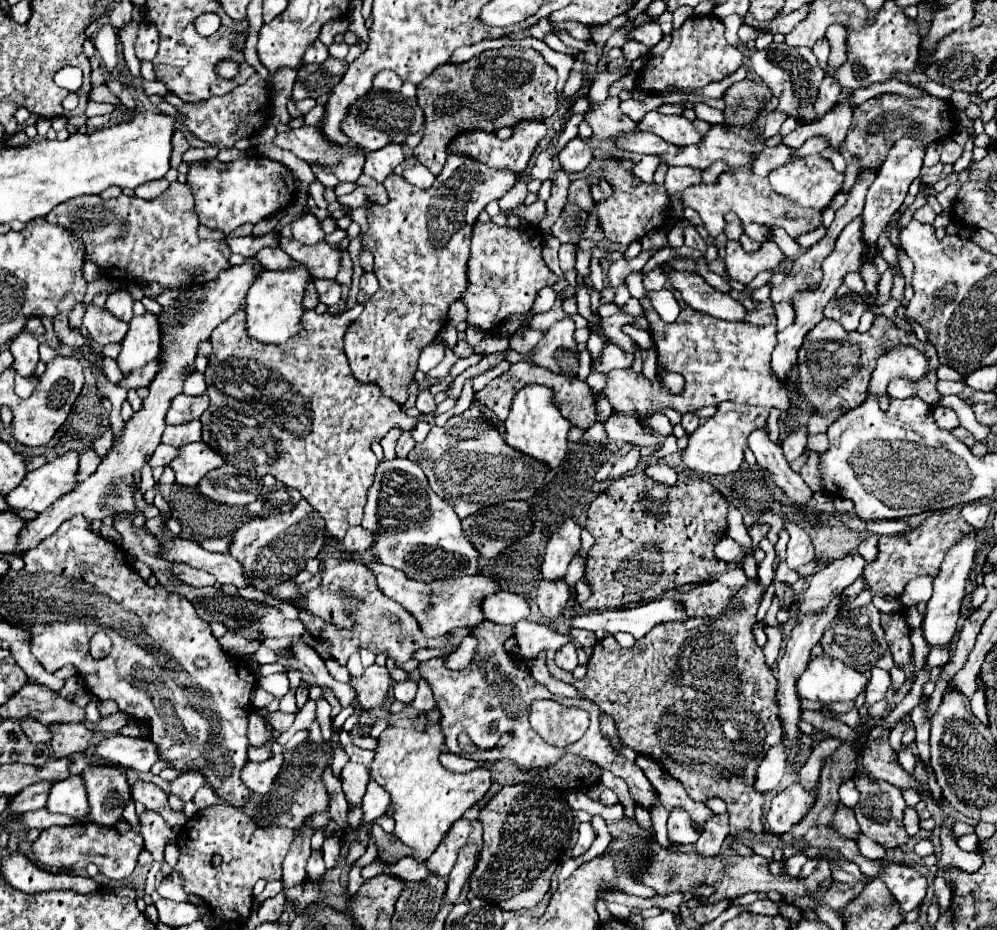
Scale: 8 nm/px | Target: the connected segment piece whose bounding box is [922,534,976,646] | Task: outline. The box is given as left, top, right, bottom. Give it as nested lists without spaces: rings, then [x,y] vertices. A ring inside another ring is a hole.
[[[970,534],[970,538],[964,538],[950,554],[946,554],[946,564],[942,564],[942,574],[938,574],[938,580],[934,580],[934,594],[928,600],[928,610],[922,622],[924,638],[928,640],[930,646],[950,646],[954,640],[954,634],[958,630],[958,618],[960,618],[960,608],[962,608],[962,598],[966,590],[966,578],[970,574],[972,562],[974,562],[974,542],[976,534]]]

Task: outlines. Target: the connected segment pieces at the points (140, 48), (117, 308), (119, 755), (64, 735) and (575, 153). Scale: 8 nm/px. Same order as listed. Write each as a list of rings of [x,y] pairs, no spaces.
[[[140,22],[138,38],[136,38],[136,56],[140,60],[152,60],[158,50],[158,32],[150,22]]]
[[[116,290],[108,296],[106,310],[122,322],[130,322],[132,320],[132,304],[134,304],[134,300],[126,290]]]
[[[116,734],[112,738],[106,738],[98,744],[96,756],[104,756],[112,762],[118,762],[122,766],[128,766],[138,772],[148,772],[154,762],[160,760],[158,746],[148,738],[130,738]]]
[[[54,724],[50,726],[54,732],[52,752],[54,758],[64,758],[76,752],[84,752],[94,736],[94,732],[84,724]]]
[[[572,138],[558,154],[558,162],[560,162],[560,168],[566,170],[566,174],[580,174],[588,168],[592,160],[592,150],[590,146],[580,138]]]

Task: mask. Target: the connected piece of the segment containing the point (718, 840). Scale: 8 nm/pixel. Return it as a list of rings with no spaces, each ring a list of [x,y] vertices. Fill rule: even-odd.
[[[728,814],[714,816],[710,822],[706,822],[706,830],[700,834],[696,842],[696,854],[704,858],[718,856],[726,836],[728,836]]]

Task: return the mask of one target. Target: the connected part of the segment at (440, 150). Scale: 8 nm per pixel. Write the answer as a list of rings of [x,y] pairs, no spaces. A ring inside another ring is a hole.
[[[510,46],[500,50],[486,50],[480,56],[474,56],[472,60],[464,64],[446,64],[434,70],[430,78],[422,80],[418,84],[418,106],[426,114],[426,130],[422,136],[422,142],[414,148],[414,158],[428,166],[432,174],[440,174],[446,150],[452,138],[456,138],[462,132],[468,130],[484,130],[484,132],[496,132],[502,126],[514,126],[522,120],[546,120],[556,112],[556,82],[558,74],[556,70],[544,60],[544,56],[538,50],[522,48],[522,46]]]

